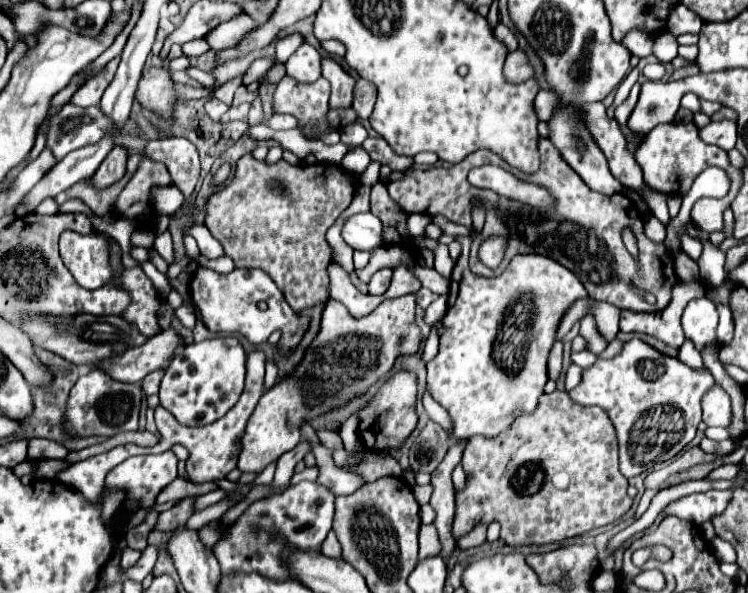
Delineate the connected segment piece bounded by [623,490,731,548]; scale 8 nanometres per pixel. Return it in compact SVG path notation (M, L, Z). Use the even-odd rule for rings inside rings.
M707 490L707 492L701 492L701 494L683 496L683 498L675 500L675 502L671 502L671 504L667 504L667 506L661 510L661 514L657 516L657 520L655 520L647 530L637 532L637 534L633 534L629 540L625 540L625 542L623 542L623 548L631 546L633 540L639 540L641 536L651 534L653 530L657 530L657 526L661 524L661 520L663 520L667 514L677 516L677 518L687 520L687 522L693 522L695 526L699 526L699 524L703 524L703 522L709 522L709 520L713 520L717 514L721 514L721 512L725 510L729 498L731 498L731 490L725 490L725 492L721 492L721 490Z

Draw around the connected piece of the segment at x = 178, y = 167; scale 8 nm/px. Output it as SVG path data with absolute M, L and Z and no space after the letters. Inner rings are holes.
M161 138L145 146L145 154L153 162L165 164L171 180L183 190L185 198L193 192L199 180L199 154L187 138Z

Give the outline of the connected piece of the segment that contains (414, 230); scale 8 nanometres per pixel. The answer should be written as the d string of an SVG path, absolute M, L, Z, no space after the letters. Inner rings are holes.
M411 214L409 220L407 220L407 230L409 230L409 236L417 236L417 234L423 234L423 228L429 224L429 216L427 214Z

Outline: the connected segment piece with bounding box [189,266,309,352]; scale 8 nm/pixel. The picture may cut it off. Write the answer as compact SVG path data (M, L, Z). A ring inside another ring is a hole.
M199 266L189 280L189 294L193 298L193 304L201 312L203 324L211 332L215 332L215 334L241 332L243 336L247 336L249 342L261 344L261 342L267 342L271 332L279 328L283 332L283 336L279 340L279 346L283 352L289 352L291 348L297 346L297 342L309 322L305 316L299 316L289 308L281 290L275 286L275 282L269 278L269 274L265 274L261 270L235 268L229 274L219 274L211 268ZM259 302L265 302L267 308L261 310Z

